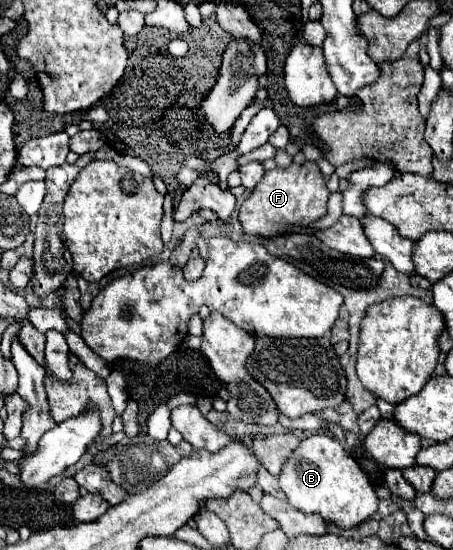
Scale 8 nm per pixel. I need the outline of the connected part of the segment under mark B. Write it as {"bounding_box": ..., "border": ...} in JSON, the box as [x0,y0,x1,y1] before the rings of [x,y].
{"bounding_box":[278,433,380,529],"border":[[[324,433],[302,439],[294,457],[278,475],[278,483],[292,507],[302,513],[322,515],[340,529],[356,529],[378,511],[380,499],[367,475],[334,437]]]}

